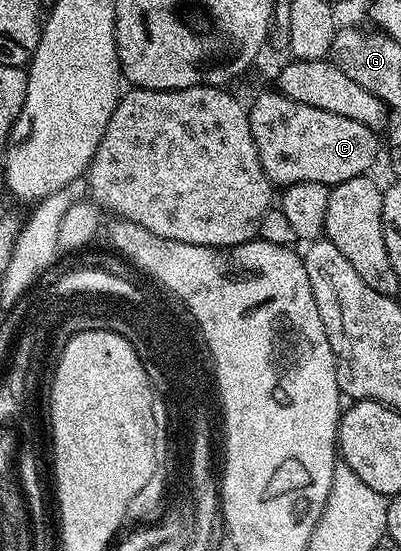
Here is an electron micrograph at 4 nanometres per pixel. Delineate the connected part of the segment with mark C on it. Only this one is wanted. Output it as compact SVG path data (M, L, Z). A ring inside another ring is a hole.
M279 92L273 94L260 94L248 106L248 119L250 120L250 132L254 136L254 144L258 148L258 160L262 164L262 168L266 172L266 176L272 182L273 187L283 188L293 186L299 182L313 182L314 184L322 184L329 188L342 184L346 180L354 180L355 178L367 175L368 170L376 162L376 153L381 153L382 142L378 137L377 131L372 130L366 124L360 124L358 120L352 120L350 116L338 116L338 112L326 112L322 108L310 108L310 104L298 104L294 100L290 100L286 95Z

